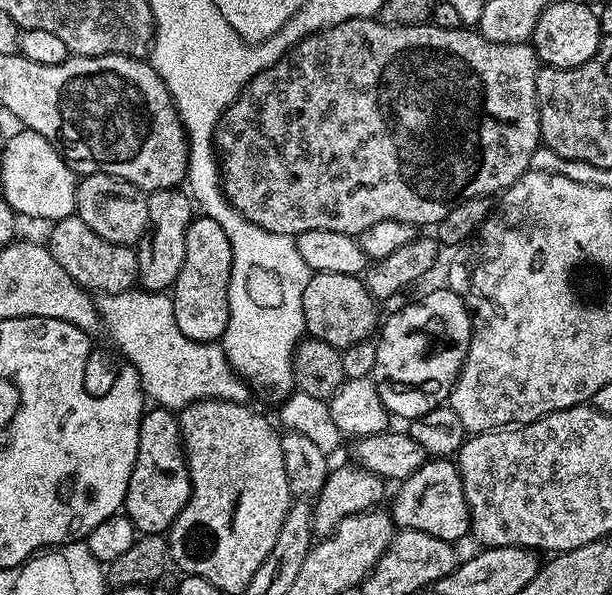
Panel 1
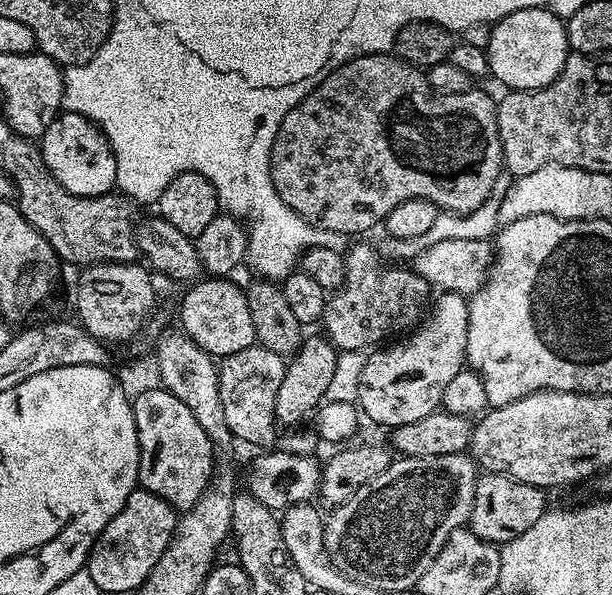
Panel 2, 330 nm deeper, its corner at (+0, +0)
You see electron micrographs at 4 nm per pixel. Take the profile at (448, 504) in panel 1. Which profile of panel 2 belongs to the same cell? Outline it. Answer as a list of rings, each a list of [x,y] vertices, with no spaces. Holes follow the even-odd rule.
[[[484,472],[476,478],[474,502],[468,515],[467,527],[478,534],[478,538],[497,546],[510,542],[518,538],[518,534],[526,534],[526,530],[530,530],[530,526],[542,518],[546,510],[544,496],[545,489],[518,482],[513,476],[505,476],[502,472]]]

